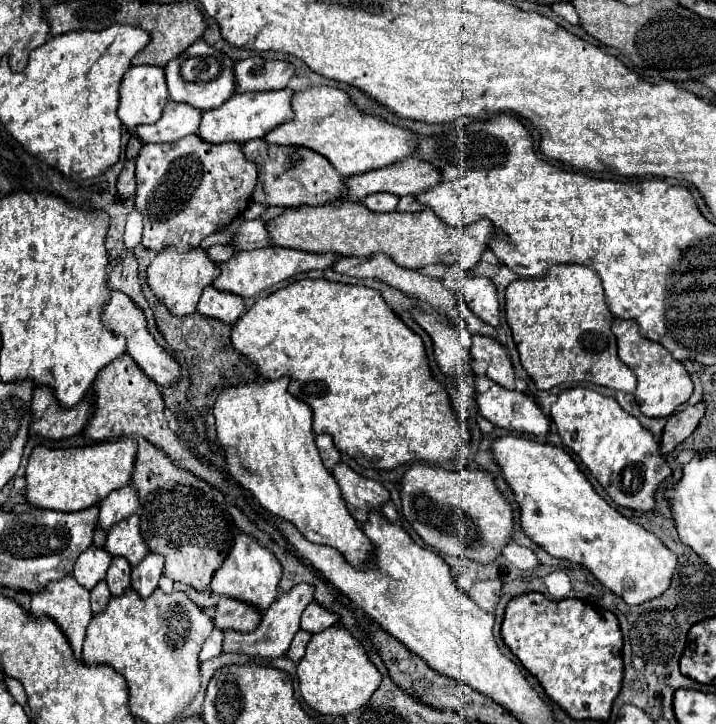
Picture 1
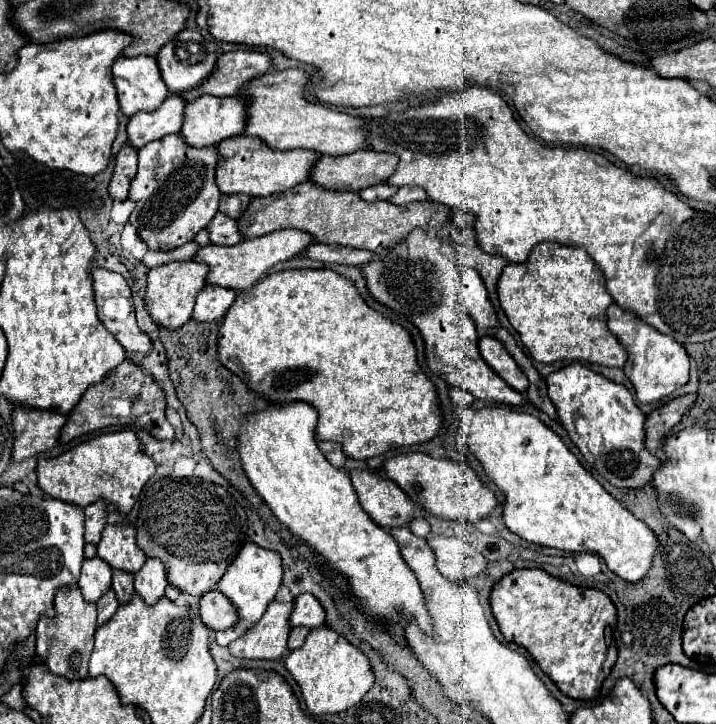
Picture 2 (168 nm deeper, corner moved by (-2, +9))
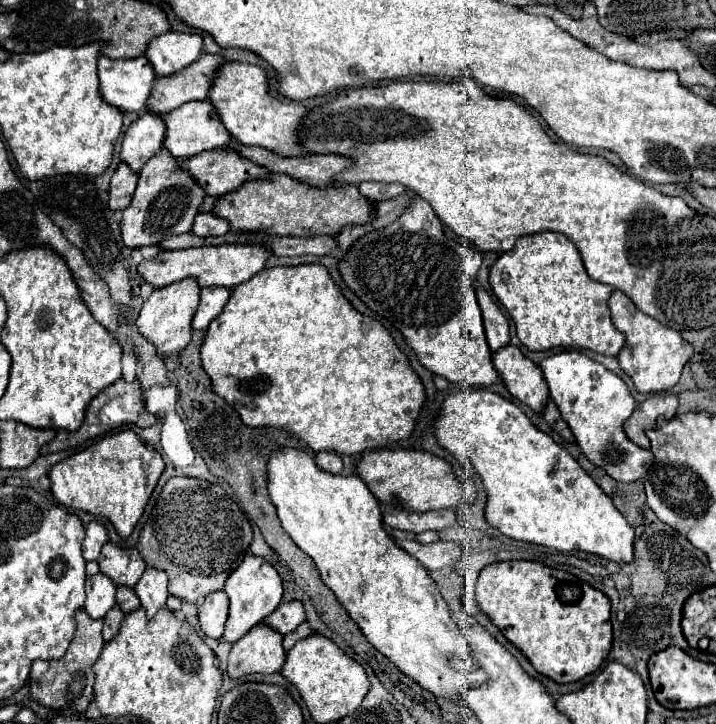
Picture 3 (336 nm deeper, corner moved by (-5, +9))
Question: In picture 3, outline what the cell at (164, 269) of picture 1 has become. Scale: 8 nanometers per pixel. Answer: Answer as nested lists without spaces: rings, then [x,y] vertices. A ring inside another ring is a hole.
[[[179,280],[177,284],[171,284],[169,288],[153,290],[151,298],[141,308],[135,324],[141,336],[147,338],[157,348],[157,356],[167,358],[167,356],[179,354],[191,342],[191,318],[193,318],[193,312],[197,310],[199,290],[201,288],[197,286],[195,280]]]

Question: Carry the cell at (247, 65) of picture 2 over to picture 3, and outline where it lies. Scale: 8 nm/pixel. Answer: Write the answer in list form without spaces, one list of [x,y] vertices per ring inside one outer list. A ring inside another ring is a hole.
[[[201,54],[187,68],[171,74],[157,76],[153,82],[151,96],[147,100],[147,110],[155,114],[169,114],[191,100],[205,100],[209,92],[209,80],[213,80],[213,72],[217,72],[217,64],[223,64],[221,56]]]

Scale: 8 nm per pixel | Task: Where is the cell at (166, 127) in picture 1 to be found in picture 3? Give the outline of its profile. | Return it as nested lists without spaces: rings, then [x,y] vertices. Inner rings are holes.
[[[145,112],[125,132],[121,162],[129,164],[129,168],[139,174],[147,160],[161,150],[161,140],[165,140],[165,124],[161,124],[161,116]]]

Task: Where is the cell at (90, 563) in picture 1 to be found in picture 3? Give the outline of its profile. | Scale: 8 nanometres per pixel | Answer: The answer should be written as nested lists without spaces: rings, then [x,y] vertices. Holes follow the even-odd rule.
[[[97,574],[87,578],[85,590],[85,612],[91,618],[105,618],[105,614],[115,606],[115,584],[105,574]]]

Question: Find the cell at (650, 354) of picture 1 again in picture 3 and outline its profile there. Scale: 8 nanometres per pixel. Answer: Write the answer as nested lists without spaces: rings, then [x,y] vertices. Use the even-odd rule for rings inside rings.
[[[613,290],[607,306],[611,310],[611,320],[615,328],[621,330],[627,338],[617,360],[621,370],[633,380],[635,388],[639,392],[663,392],[673,388],[679,382],[685,362],[693,354],[693,346],[685,342],[679,332],[661,326],[655,318],[637,310],[637,306],[621,290]]]

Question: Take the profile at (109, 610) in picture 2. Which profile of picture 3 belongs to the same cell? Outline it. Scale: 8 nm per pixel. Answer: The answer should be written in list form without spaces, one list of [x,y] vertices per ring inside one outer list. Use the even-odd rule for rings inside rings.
[[[115,606],[113,610],[107,612],[107,616],[103,620],[105,622],[105,626],[103,626],[103,638],[105,638],[105,642],[109,642],[109,640],[113,640],[117,636],[123,618],[125,618],[125,614],[119,610],[119,606]]]

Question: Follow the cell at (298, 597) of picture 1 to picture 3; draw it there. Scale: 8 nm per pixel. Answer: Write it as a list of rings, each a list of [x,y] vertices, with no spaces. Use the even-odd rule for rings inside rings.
[[[257,624],[257,628],[249,630],[241,640],[237,640],[229,654],[227,674],[237,680],[247,674],[273,674],[279,672],[285,664],[283,636],[273,632],[273,628],[265,628],[265,624]]]

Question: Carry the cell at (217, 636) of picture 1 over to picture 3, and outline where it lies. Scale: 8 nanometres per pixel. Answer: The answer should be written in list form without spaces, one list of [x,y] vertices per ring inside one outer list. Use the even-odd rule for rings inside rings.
[[[245,556],[243,562],[239,564],[239,568],[227,578],[223,590],[229,598],[229,618],[225,622],[223,640],[231,642],[231,644],[237,642],[241,636],[245,636],[265,616],[269,616],[283,598],[283,586],[281,586],[281,578],[279,578],[277,570],[259,556]],[[245,598],[253,598],[253,602],[249,602]]]

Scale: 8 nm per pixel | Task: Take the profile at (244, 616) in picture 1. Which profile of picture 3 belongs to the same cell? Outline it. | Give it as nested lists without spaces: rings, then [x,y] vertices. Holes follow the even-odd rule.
[[[213,592],[213,594],[205,596],[205,600],[197,612],[199,626],[205,636],[209,636],[209,638],[223,636],[227,610],[229,610],[229,600],[225,600],[225,592]]]

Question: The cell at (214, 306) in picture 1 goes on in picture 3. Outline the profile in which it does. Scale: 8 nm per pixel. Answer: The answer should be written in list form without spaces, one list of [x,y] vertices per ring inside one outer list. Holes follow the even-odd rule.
[[[201,288],[201,300],[197,306],[197,312],[193,316],[193,328],[195,330],[205,330],[209,326],[209,322],[223,310],[223,306],[227,304],[229,298],[229,290],[227,288]]]

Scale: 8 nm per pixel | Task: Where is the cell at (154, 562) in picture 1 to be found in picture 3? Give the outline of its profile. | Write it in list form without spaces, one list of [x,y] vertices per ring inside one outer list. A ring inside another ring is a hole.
[[[147,568],[133,590],[135,590],[137,598],[141,600],[141,606],[145,608],[147,618],[153,618],[157,610],[165,608],[165,602],[169,598],[167,576],[165,576],[165,572],[155,570],[155,568]]]

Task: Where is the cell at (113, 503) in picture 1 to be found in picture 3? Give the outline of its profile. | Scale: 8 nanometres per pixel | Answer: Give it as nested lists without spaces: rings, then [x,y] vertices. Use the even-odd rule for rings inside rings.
[[[91,522],[87,526],[85,540],[83,540],[83,558],[87,562],[97,560],[105,542],[107,542],[107,530],[105,530],[105,526],[101,522]]]

